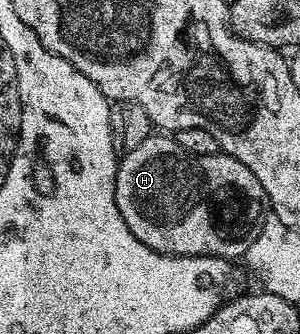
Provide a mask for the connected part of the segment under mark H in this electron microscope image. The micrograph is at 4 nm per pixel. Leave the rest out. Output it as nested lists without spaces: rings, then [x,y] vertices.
[[[150,134],[135,150],[120,157],[113,193],[123,222],[127,222],[131,234],[135,234],[143,246],[164,256],[221,256],[228,261],[232,261],[233,256],[244,257],[251,242],[258,239],[255,225],[263,216],[261,204],[263,208],[266,203],[259,178],[255,178],[243,162],[224,154],[196,156],[185,152],[169,134]]]

